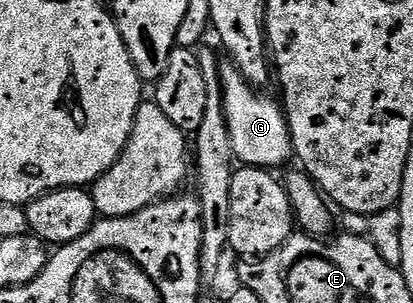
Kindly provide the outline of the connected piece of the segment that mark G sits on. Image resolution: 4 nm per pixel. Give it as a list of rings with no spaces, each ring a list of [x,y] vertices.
[[[225,62],[220,65],[221,69],[221,90],[225,115],[229,117],[229,129],[233,139],[233,155],[242,165],[250,168],[264,168],[266,170],[277,170],[280,164],[285,164],[294,155],[293,139],[289,133],[289,121],[286,117],[284,107],[277,104],[269,96],[264,96],[264,91],[258,90],[249,81],[243,78],[243,74],[232,62]]]

